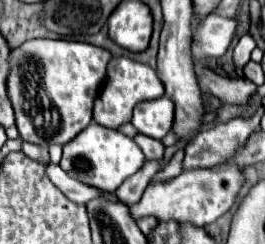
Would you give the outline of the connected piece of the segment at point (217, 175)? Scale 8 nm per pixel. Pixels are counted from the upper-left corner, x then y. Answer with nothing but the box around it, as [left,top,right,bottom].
[129,164,245,226]

